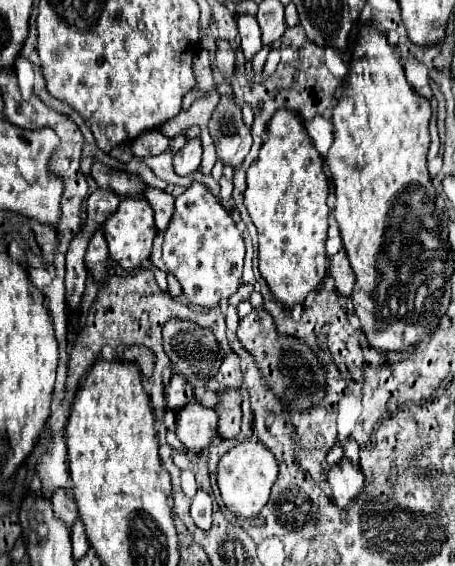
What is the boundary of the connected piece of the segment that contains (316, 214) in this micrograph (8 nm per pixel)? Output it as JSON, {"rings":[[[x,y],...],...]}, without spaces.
{"rings":[[[278,109],[268,125],[266,141],[258,153],[258,159],[248,167],[248,187],[244,193],[244,203],[254,225],[258,227],[260,273],[266,279],[272,295],[286,307],[304,303],[306,295],[320,285],[326,273],[324,243],[326,243],[330,209],[326,205],[328,177],[322,167],[324,167],[324,159],[312,145],[298,113],[290,109]]]}

